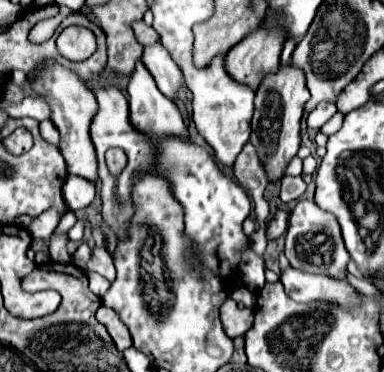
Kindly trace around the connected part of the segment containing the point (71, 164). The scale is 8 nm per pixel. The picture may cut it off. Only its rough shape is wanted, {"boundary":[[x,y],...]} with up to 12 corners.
{"boundary":[[43,60],[21,88],[43,98],[69,174],[97,182],[91,88]]}

